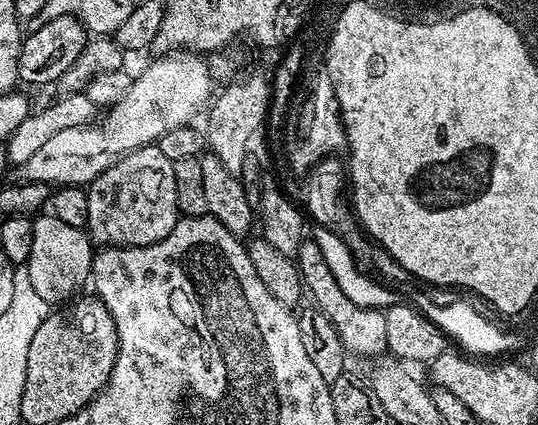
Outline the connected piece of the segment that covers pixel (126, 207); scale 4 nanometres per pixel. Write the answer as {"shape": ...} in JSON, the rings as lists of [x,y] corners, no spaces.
{"shape":[[[149,145],[140,147],[137,151],[132,151],[128,155],[123,155],[121,159],[114,165],[110,165],[103,173],[97,177],[93,183],[87,184],[88,200],[90,201],[90,217],[88,218],[87,232],[96,245],[106,247],[145,247],[146,245],[154,245],[158,241],[162,241],[169,233],[170,229],[174,229],[176,220],[181,218],[178,209],[178,193],[174,193],[174,169],[172,168],[172,160],[166,157],[166,153],[160,151],[159,146]]]}

